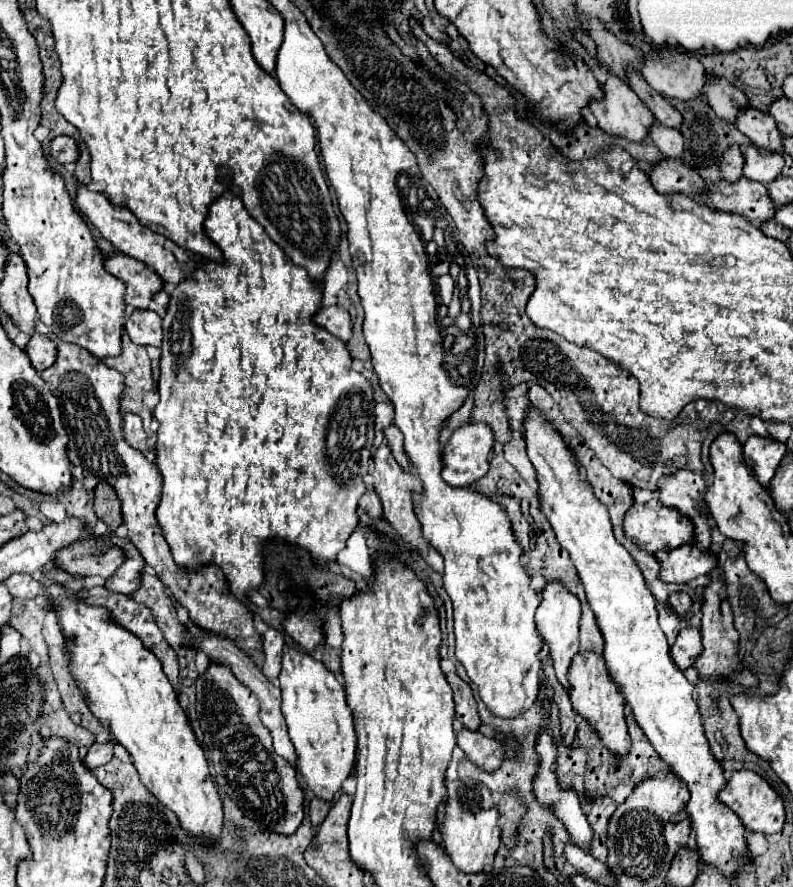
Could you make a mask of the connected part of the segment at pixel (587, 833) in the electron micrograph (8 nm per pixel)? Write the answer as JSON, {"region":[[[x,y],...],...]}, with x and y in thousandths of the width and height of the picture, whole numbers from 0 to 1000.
{"region":[[[686,826],[678,829],[678,842],[676,842],[676,849],[678,849],[678,869],[673,874],[673,880],[671,880],[671,892],[678,901],[678,905],[689,912],[696,914],[696,919],[701,923],[706,923],[716,937],[716,941],[721,944],[721,948],[731,955],[739,955],[739,957],[747,957],[747,944],[749,944],[749,937],[741,928],[741,921],[739,917],[734,914],[734,908],[731,908],[731,899],[724,890],[711,890],[704,880],[704,874],[701,874],[701,840],[696,835],[696,829],[694,826]]]}

